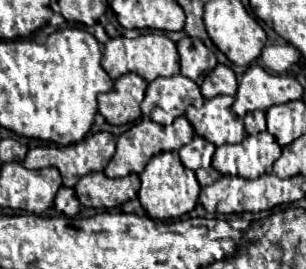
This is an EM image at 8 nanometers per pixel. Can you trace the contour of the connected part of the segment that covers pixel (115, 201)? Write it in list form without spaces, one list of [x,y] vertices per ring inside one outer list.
[[[89,173],[81,177],[81,181],[73,189],[83,207],[113,209],[137,197],[139,175],[109,179],[105,177],[105,173]]]

